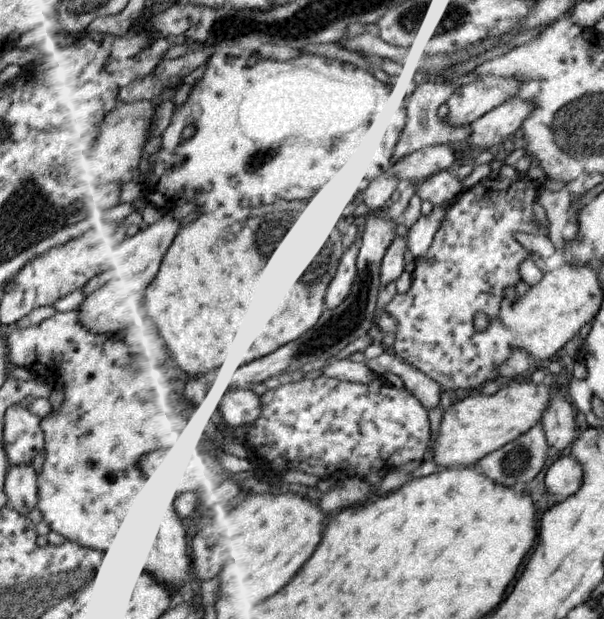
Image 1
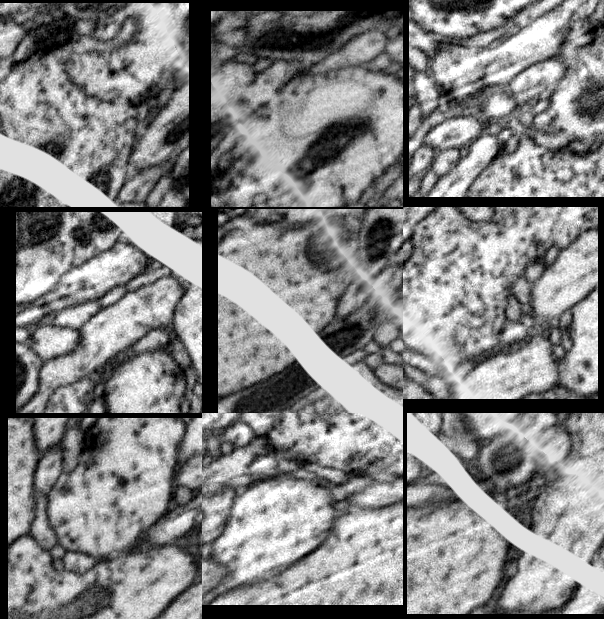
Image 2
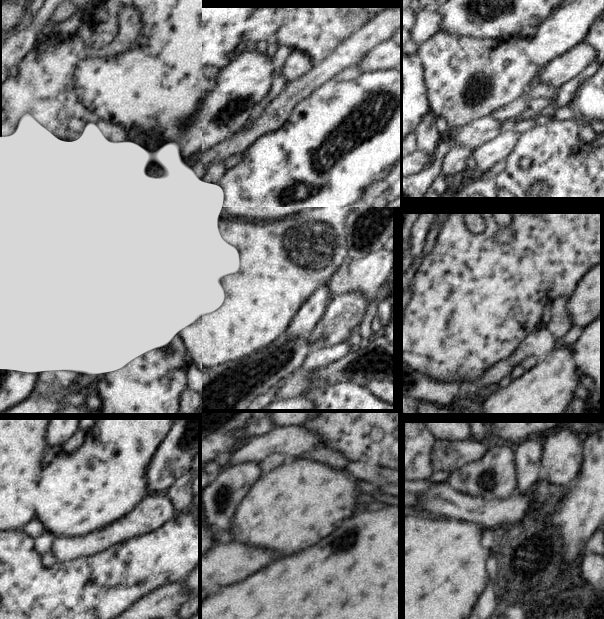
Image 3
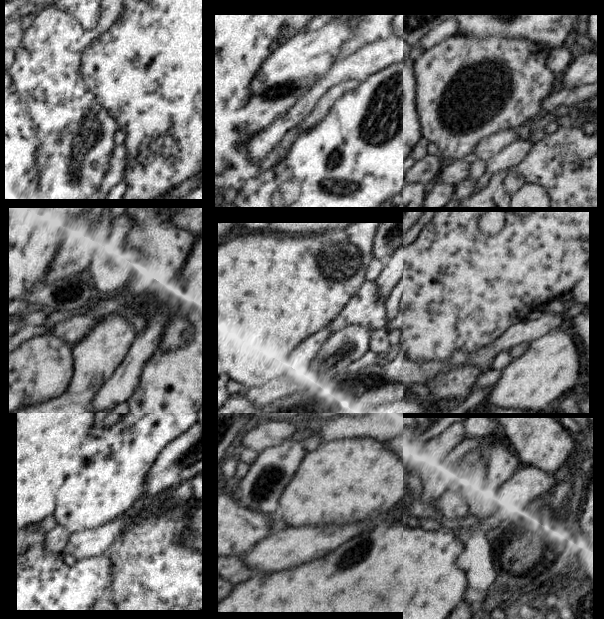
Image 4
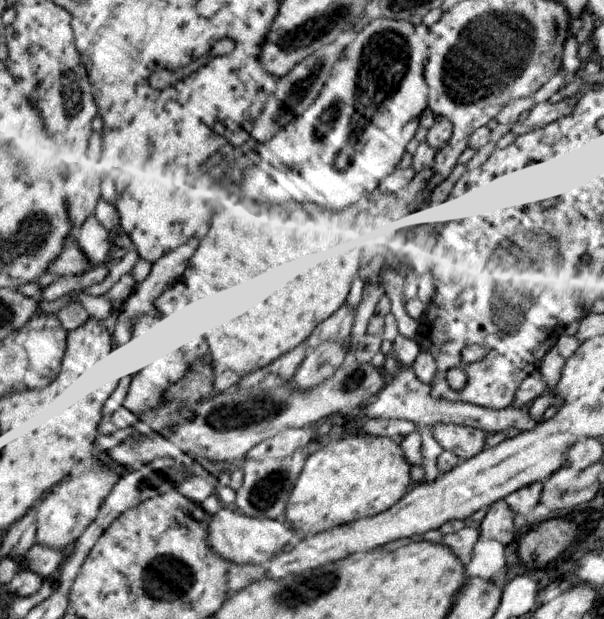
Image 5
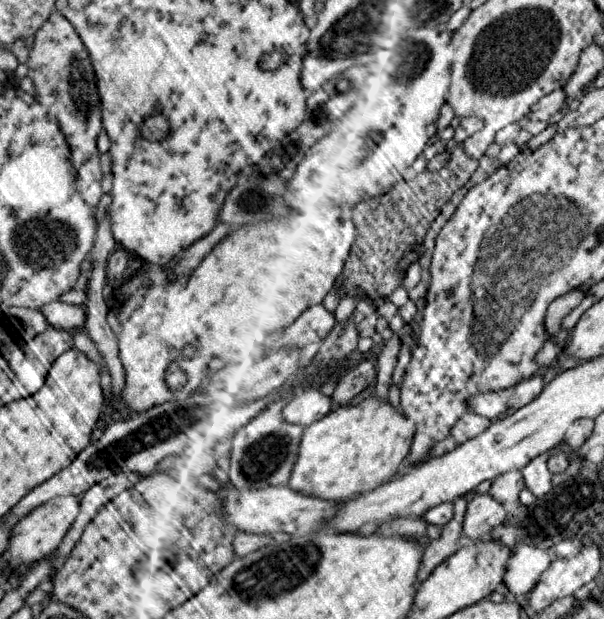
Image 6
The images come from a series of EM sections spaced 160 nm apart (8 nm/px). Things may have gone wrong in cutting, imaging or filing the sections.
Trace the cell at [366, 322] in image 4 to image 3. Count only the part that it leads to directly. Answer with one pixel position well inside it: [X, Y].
[366, 275]

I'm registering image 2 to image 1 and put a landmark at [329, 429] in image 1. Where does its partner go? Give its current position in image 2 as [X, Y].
[317, 436]

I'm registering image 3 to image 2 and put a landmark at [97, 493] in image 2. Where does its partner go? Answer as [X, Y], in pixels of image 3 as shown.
[88, 481]

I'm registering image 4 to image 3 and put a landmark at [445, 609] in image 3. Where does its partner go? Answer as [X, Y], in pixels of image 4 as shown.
[439, 608]

